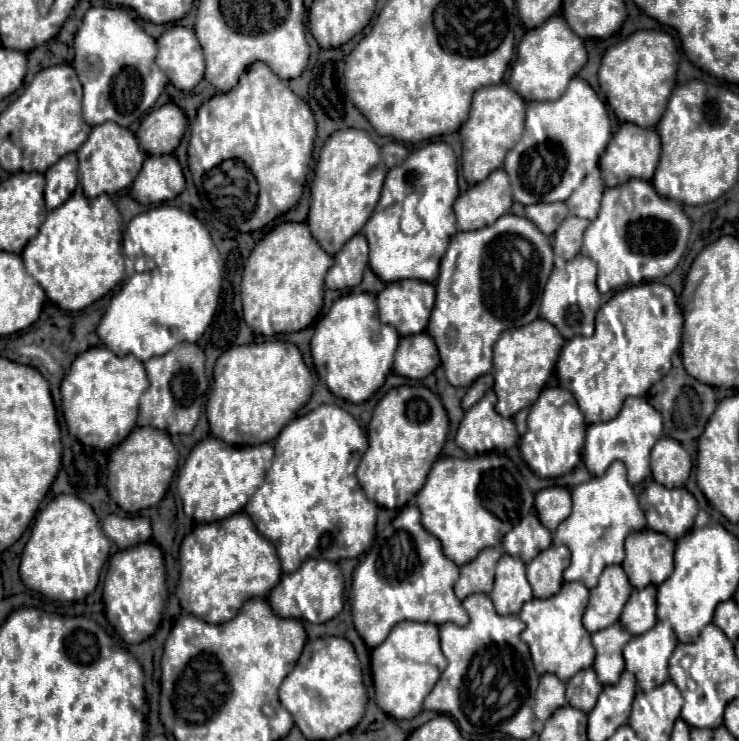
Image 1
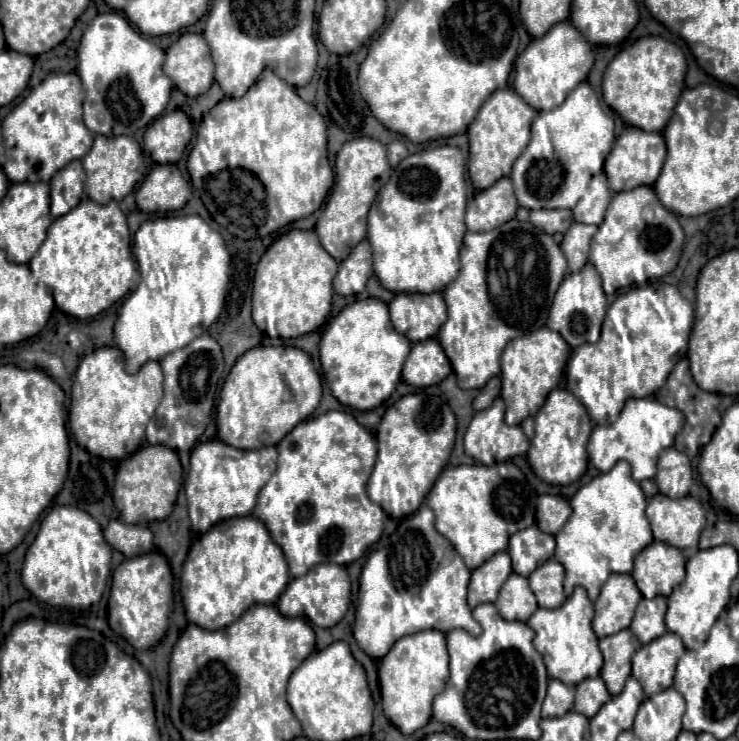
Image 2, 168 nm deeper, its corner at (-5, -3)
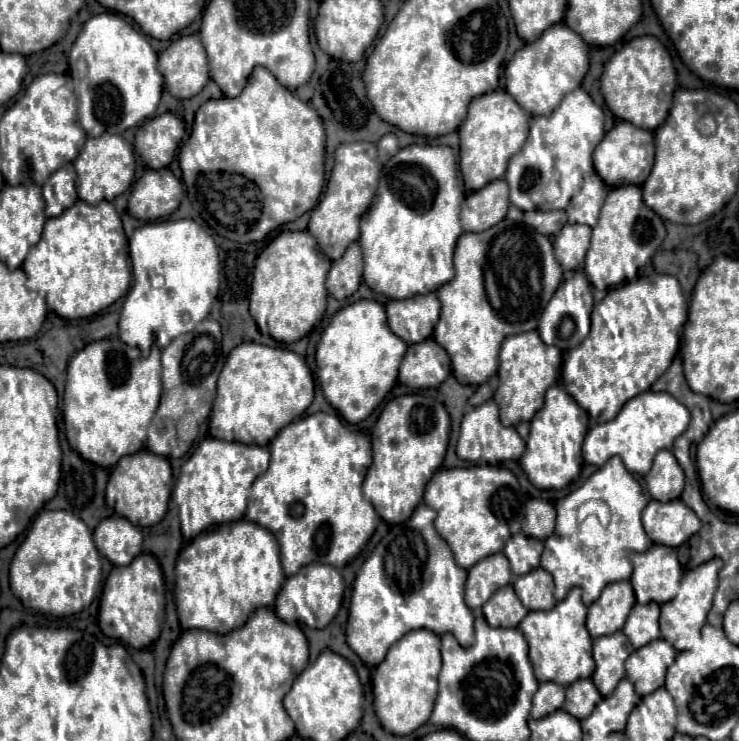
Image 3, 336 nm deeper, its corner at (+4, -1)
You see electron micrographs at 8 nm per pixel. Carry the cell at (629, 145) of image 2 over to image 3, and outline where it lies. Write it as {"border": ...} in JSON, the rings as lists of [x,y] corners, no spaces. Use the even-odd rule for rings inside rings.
{"border":[[[616,122],[616,126],[604,136],[604,142],[596,146],[594,150],[594,168],[596,174],[604,180],[608,186],[620,186],[620,184],[636,184],[642,186],[648,178],[654,164],[654,136],[652,132],[632,126],[630,122]]]}

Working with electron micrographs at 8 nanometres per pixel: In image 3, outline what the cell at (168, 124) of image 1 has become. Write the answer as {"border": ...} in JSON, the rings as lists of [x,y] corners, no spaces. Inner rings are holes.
{"border":[[[166,112],[144,122],[134,138],[134,150],[148,168],[166,168],[184,138],[184,124],[174,114]]]}

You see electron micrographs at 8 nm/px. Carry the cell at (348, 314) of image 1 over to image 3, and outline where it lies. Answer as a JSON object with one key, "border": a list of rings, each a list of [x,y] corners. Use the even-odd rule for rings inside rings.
{"border":[[[356,300],[340,308],[324,328],[316,348],[316,376],[326,400],[352,424],[366,420],[396,384],[396,366],[406,342],[388,330],[384,306],[376,300]]]}

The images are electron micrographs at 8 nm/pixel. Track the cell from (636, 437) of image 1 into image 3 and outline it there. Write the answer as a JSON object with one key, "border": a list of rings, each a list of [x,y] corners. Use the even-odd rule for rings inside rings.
{"border":[[[648,390],[628,400],[614,420],[592,426],[584,438],[582,456],[588,464],[594,466],[602,466],[606,464],[608,458],[620,456],[632,474],[646,476],[652,466],[654,454],[664,448],[670,450],[674,440],[686,430],[688,422],[690,422],[690,414],[684,404],[680,404],[676,398],[672,398],[666,392]]]}

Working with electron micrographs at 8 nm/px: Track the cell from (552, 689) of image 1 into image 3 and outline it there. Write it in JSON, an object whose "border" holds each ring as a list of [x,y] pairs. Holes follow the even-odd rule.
{"border":[[[544,682],[534,694],[532,718],[542,718],[544,714],[552,714],[560,710],[562,704],[564,704],[564,686],[554,682]]]}

